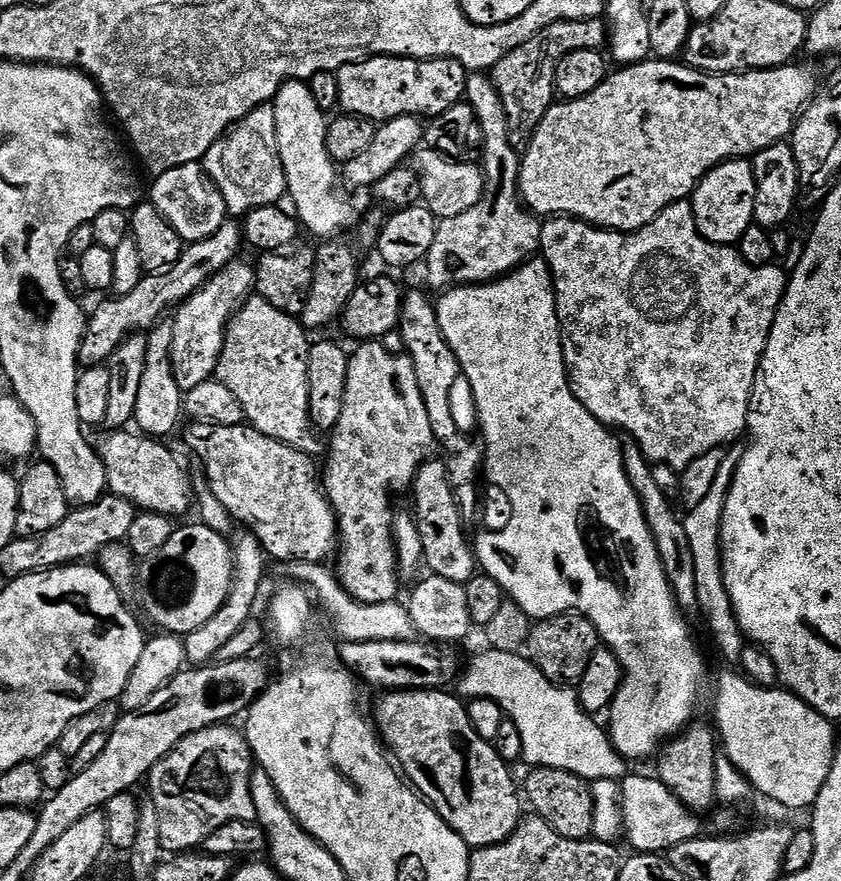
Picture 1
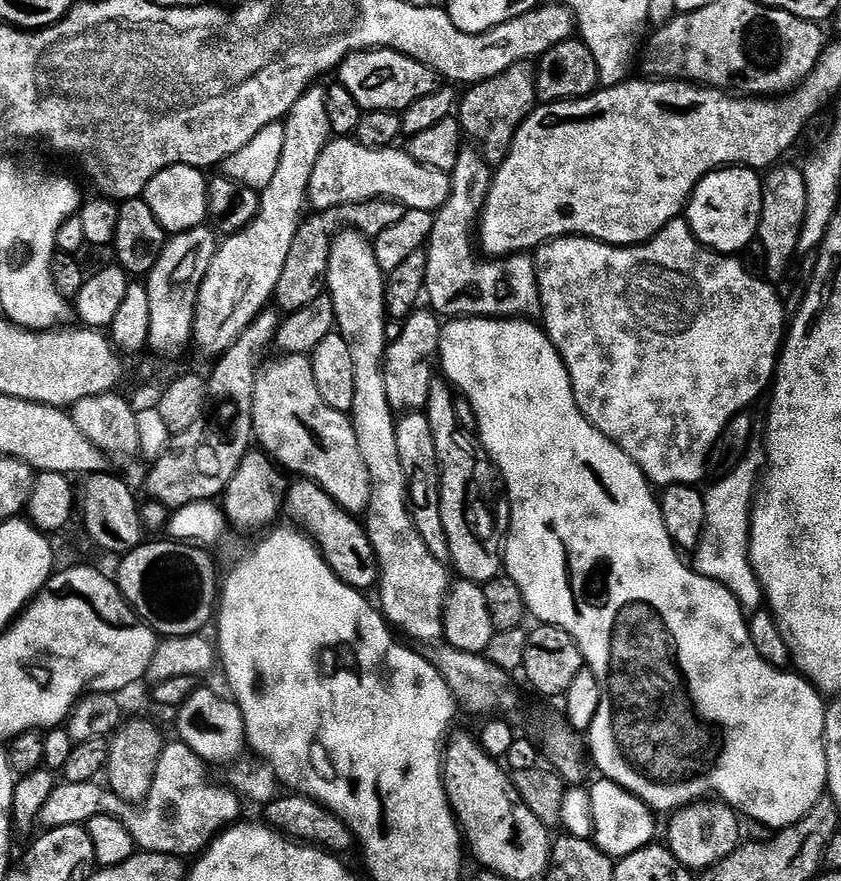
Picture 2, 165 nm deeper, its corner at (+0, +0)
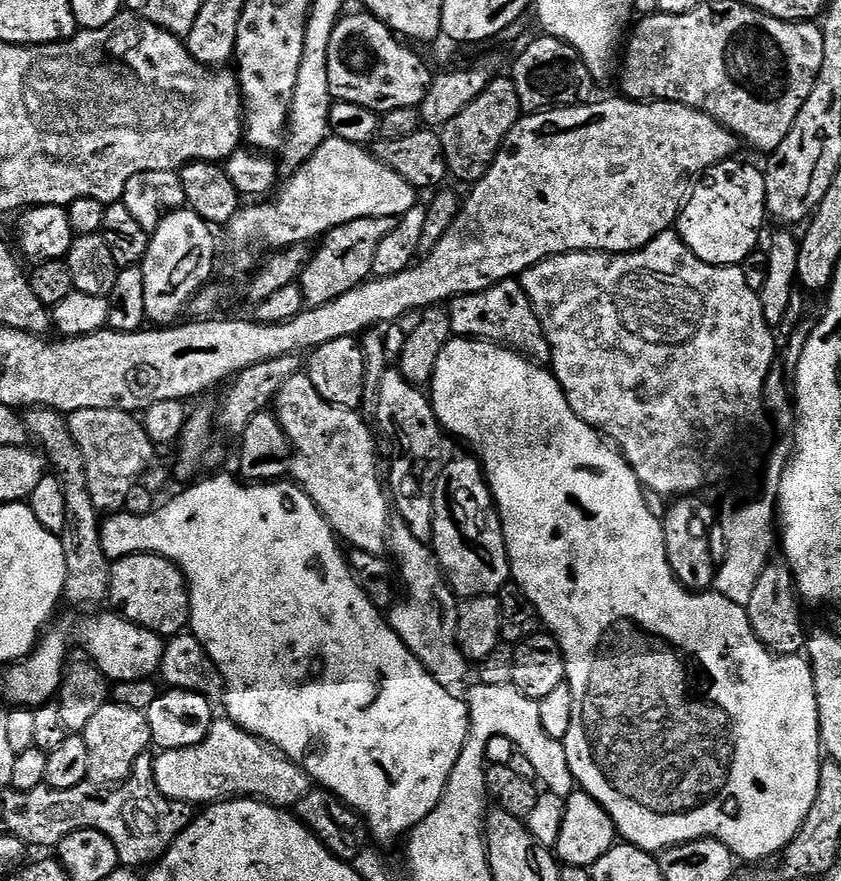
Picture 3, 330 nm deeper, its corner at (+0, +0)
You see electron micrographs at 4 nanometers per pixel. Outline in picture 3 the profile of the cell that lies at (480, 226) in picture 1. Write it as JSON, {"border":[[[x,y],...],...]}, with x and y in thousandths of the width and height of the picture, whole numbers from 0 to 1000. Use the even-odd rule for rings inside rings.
{"border":[[[617,317],[597,318],[593,322],[585,322],[572,331],[560,331],[558,336],[541,337],[536,342],[533,360],[539,378],[543,383],[570,384],[598,390],[643,415],[655,410],[654,388]]]}

